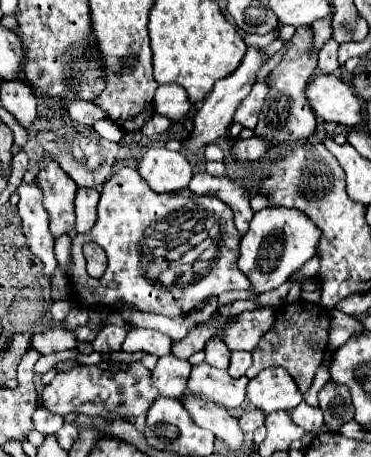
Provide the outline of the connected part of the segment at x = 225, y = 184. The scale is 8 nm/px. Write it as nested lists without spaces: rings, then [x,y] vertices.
[[[196,174],[188,190],[198,194],[198,196],[218,196],[222,202],[226,202],[234,210],[234,226],[236,230],[244,236],[248,232],[248,222],[252,220],[254,212],[250,210],[250,200],[248,192],[242,190],[234,180],[228,178],[214,178],[214,180],[204,180],[204,174]]]

